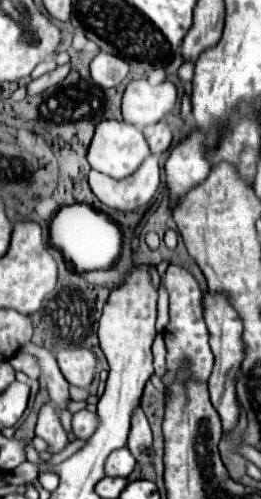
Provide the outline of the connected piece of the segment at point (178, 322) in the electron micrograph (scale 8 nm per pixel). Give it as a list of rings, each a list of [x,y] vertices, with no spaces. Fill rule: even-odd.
[[[169,265],[165,271],[165,287],[169,291],[169,325],[165,327],[165,343],[167,343],[167,375],[163,383],[169,385],[175,379],[183,359],[189,359],[189,369],[193,377],[207,381],[213,369],[213,353],[209,347],[209,331],[203,319],[201,307],[201,289],[197,279],[179,265]]]

